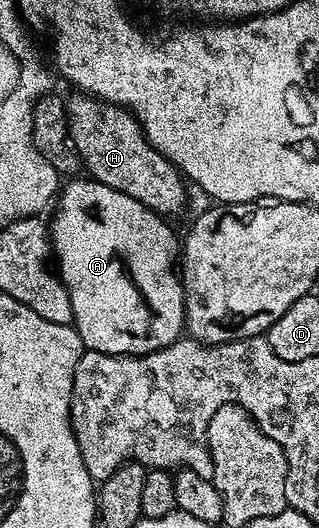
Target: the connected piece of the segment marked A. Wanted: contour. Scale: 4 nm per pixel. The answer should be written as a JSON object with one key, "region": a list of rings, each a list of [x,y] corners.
{"region":[[[85,178],[86,180],[74,180],[70,185],[63,187],[59,191],[56,197],[56,208],[58,204],[58,213],[54,217],[49,217],[48,227],[50,230],[50,247],[52,249],[53,259],[56,261],[56,271],[61,276],[64,286],[68,290],[68,298],[72,298],[72,314],[74,315],[74,322],[72,327],[78,331],[80,338],[82,339],[83,349],[92,352],[103,352],[109,356],[147,356],[149,352],[158,352],[162,348],[168,347],[169,344],[175,344],[176,341],[183,335],[184,325],[186,323],[186,293],[182,291],[182,282],[179,273],[176,271],[176,257],[180,252],[180,240],[179,237],[174,237],[174,232],[169,228],[167,221],[163,217],[159,216],[157,212],[154,212],[148,206],[144,206],[136,198],[128,198],[128,194],[120,194],[120,190],[112,190],[112,186],[104,186],[104,182],[93,178]]]}

